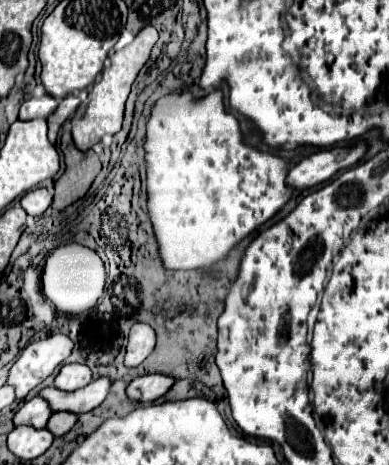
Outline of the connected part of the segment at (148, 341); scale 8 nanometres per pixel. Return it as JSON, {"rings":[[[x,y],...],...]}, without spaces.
{"rings":[[[146,323],[132,325],[124,363],[128,367],[138,367],[152,353],[154,345],[156,345],[156,335],[154,335],[154,329],[150,325],[146,325]]]}

